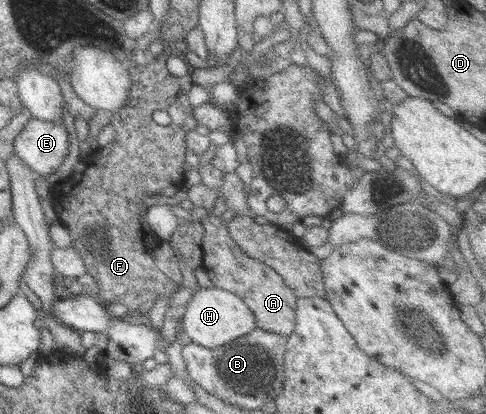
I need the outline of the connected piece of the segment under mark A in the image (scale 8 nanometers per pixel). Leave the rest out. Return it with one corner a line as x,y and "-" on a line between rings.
208,214
200,220
203,226
203,241
199,265
204,268
213,287
225,290
241,298
252,310
256,320
256,328
289,336
295,328
296,297
293,291
271,266
263,264
245,254
231,239
229,229
223,224
221,216

